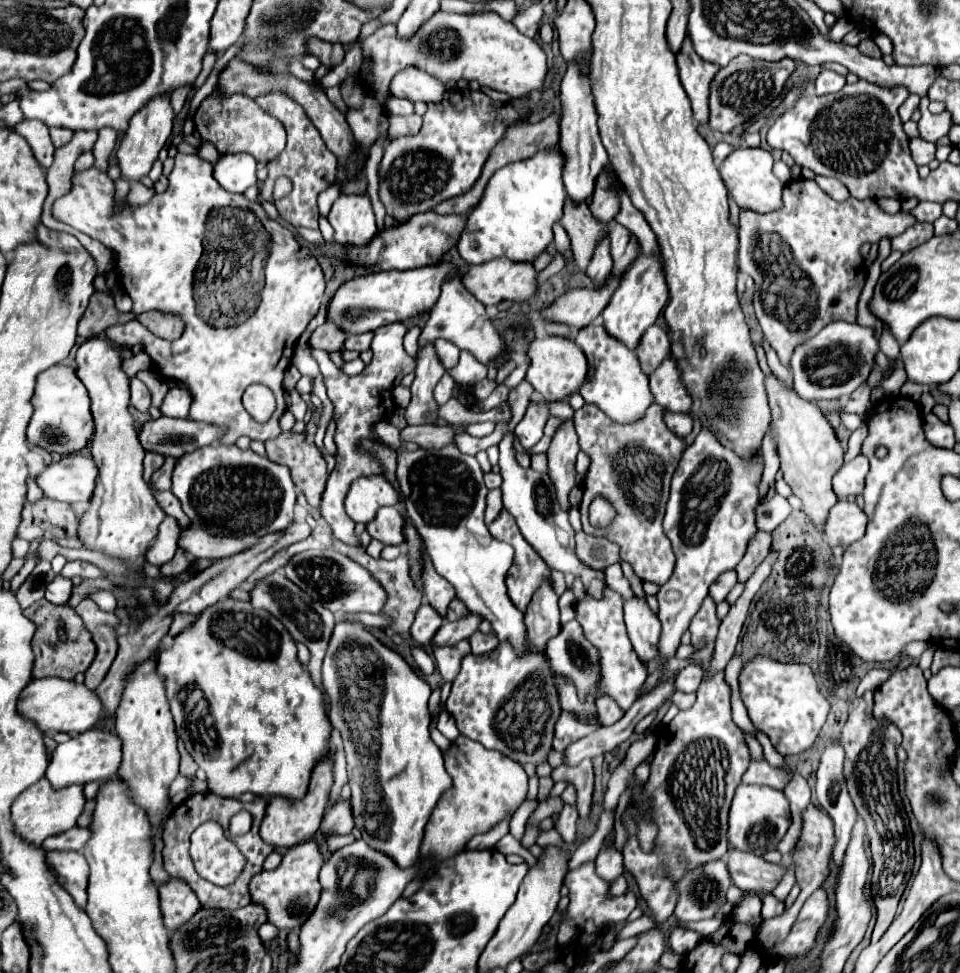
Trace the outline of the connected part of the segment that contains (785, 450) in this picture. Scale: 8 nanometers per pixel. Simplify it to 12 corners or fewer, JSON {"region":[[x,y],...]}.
{"region":[[766,378],[784,480],[816,526],[842,446],[812,402]]}

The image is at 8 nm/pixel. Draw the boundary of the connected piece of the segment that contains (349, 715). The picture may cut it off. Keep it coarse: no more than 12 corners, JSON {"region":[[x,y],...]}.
{"region":[[340,620],[322,664],[356,828],[400,868],[452,786],[428,682]]}

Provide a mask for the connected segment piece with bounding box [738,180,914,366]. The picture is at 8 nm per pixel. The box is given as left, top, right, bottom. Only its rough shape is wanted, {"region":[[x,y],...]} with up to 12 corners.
{"region":[[814,180],[740,208],[738,268],[766,342],[856,322],[860,248],[914,224]]}

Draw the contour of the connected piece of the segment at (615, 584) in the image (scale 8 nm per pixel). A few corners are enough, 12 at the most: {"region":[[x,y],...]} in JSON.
{"region":[[620,564],[604,570],[606,584],[624,600],[634,596]]}

